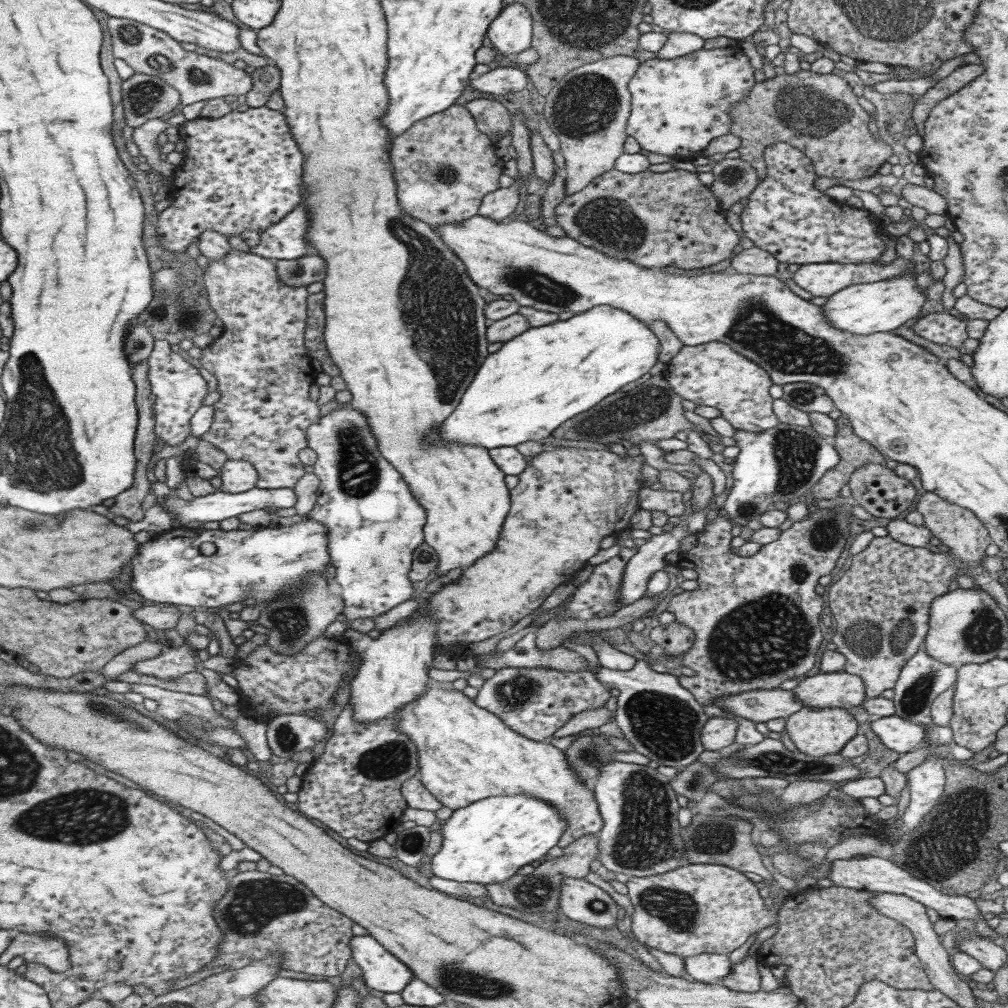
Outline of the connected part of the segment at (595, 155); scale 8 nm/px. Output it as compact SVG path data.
M624 55L592 61L590 64L579 66L568 72L556 85L552 86L551 92L545 96L544 118L559 139L561 146L558 152L564 155L567 196L580 192L597 176L614 169L616 160L625 154L624 146L628 138L626 126L631 114L629 83L639 66L638 58Z

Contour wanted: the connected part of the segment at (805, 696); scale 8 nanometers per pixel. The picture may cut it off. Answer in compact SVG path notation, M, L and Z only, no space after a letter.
M836 671L806 677L792 691L803 707L860 709L866 700L860 676Z

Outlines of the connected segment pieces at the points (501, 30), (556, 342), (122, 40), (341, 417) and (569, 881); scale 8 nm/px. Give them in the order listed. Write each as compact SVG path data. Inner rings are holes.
M510 3L505 5L488 27L488 40L504 56L516 54L532 46L532 15L526 5Z
M590 308L567 320L530 327L504 342L498 352L489 354L458 408L442 421L440 429L430 431L430 440L482 446L488 450L515 447L527 440L541 441L554 435L555 430L570 418L590 410L602 398L644 376L657 363L659 348L659 340L648 324L636 320L628 312L620 312L620 308Z
M116 17L109 18L107 27L111 34L114 58L124 60L137 74L165 79L167 84L179 92L180 104L175 110L160 117L163 121L183 112L183 108L190 104L225 96L246 95L252 89L252 77L244 69L236 68L222 59L214 59L202 53L185 50L180 42L162 30L156 30L128 18Z
M350 403L318 417L306 429L306 436L307 447L317 454L313 468L320 485L316 503L305 518L324 524L328 530L329 562L336 569L335 580L342 587L341 598L345 603L342 614L351 622L360 618L374 620L394 606L416 598L418 586L412 584L408 574L413 564L414 549L424 543L426 511L414 497L402 474L380 454L376 437L366 423L366 415Z
M562 878L559 907L576 922L596 928L609 928L618 924L620 906L600 887L585 878Z

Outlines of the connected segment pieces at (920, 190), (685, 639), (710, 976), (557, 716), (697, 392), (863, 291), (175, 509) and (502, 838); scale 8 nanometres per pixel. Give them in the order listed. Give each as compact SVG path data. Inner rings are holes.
M902 184L895 189L902 198L905 198L912 205L923 208L929 214L936 214L949 218L948 201L944 196L934 192L934 189L925 185Z
M675 621L671 624L656 626L650 632L650 639L662 646L669 656L677 656L692 647L695 630Z
M702 953L685 958L685 973L690 979L706 984L719 983L730 972L730 968L728 955Z
M501 668L484 681L474 703L500 717L513 731L530 740L546 741L572 716L584 710L604 707L611 688L603 685L588 670L562 672L554 668Z
M706 342L682 347L667 364L665 378L674 392L697 405L720 410L720 418L744 432L763 432L779 423L773 411L773 398L768 393L773 382L756 362L732 351L723 342Z
M906 273L875 283L852 285L828 296L826 303L820 307L824 309L826 319L840 330L861 335L894 331L902 324L909 325L916 320L924 306L924 289L916 285L916 277Z
M252 488L240 494L228 494L226 492L216 491L204 496L197 496L190 501L171 493L166 501L164 501L164 508L166 512L174 518L178 518L182 526L188 522L222 522L226 518L234 518L243 512L250 512L251 510L260 510L261 508L292 508L296 504L296 494L293 488L278 488L277 490Z
M518 794L490 796L458 808L442 826L442 848L432 856L434 876L484 886L500 883L534 860L548 857L550 848L568 829L564 815L548 801Z

